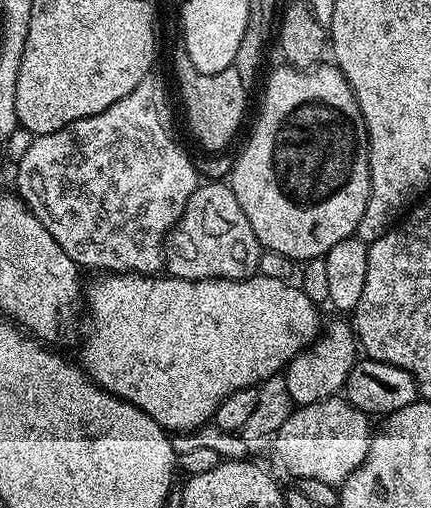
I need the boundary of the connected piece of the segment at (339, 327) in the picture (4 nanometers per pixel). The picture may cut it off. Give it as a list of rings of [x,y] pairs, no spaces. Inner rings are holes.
[[[337,320],[341,321],[333,321],[330,325],[328,322],[317,340],[308,349],[296,353],[285,366],[283,376],[287,383],[287,395],[291,395],[294,406],[319,403],[328,397],[338,396],[344,390],[347,375],[359,360],[359,342],[354,326],[348,320]]]

